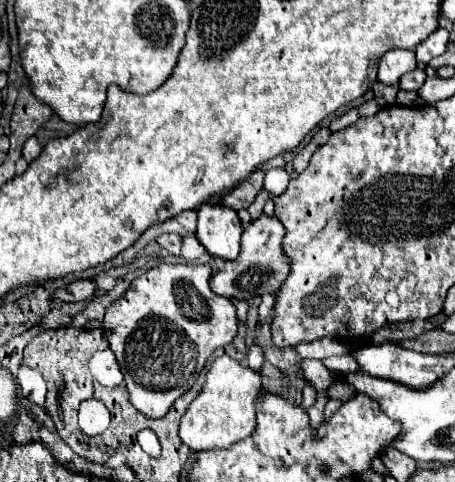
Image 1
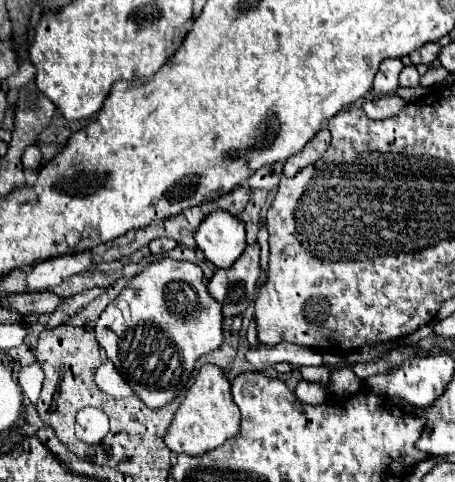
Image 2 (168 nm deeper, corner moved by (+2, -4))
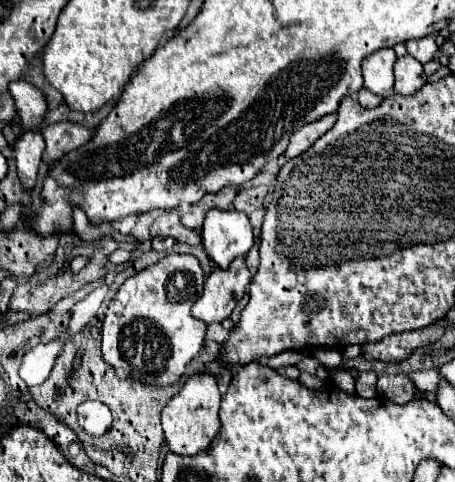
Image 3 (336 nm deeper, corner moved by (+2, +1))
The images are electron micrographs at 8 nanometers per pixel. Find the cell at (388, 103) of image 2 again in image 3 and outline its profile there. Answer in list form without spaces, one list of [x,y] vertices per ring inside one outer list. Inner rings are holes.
[[[362,89],[362,91],[358,91],[358,101],[360,101],[362,107],[376,107],[376,105],[382,101],[382,97],[374,95],[374,93],[368,91],[368,89]]]

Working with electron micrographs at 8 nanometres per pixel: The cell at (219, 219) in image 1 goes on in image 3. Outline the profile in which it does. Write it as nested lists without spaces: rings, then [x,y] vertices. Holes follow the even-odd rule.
[[[210,211],[202,227],[202,245],[208,257],[226,269],[234,257],[246,257],[254,245],[252,225],[242,211]]]

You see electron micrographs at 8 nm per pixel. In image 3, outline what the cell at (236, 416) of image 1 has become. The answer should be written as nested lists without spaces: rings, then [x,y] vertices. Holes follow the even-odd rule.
[[[208,373],[190,377],[184,383],[184,387],[162,409],[162,427],[164,427],[168,449],[176,455],[196,455],[208,449],[214,435],[220,431],[218,411],[220,411],[220,391],[218,391],[216,377]]]

